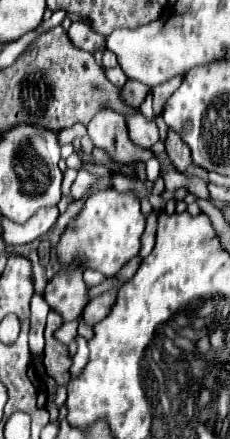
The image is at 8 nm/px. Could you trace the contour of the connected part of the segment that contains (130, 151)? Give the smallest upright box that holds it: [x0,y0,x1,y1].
[87,108,157,164]

